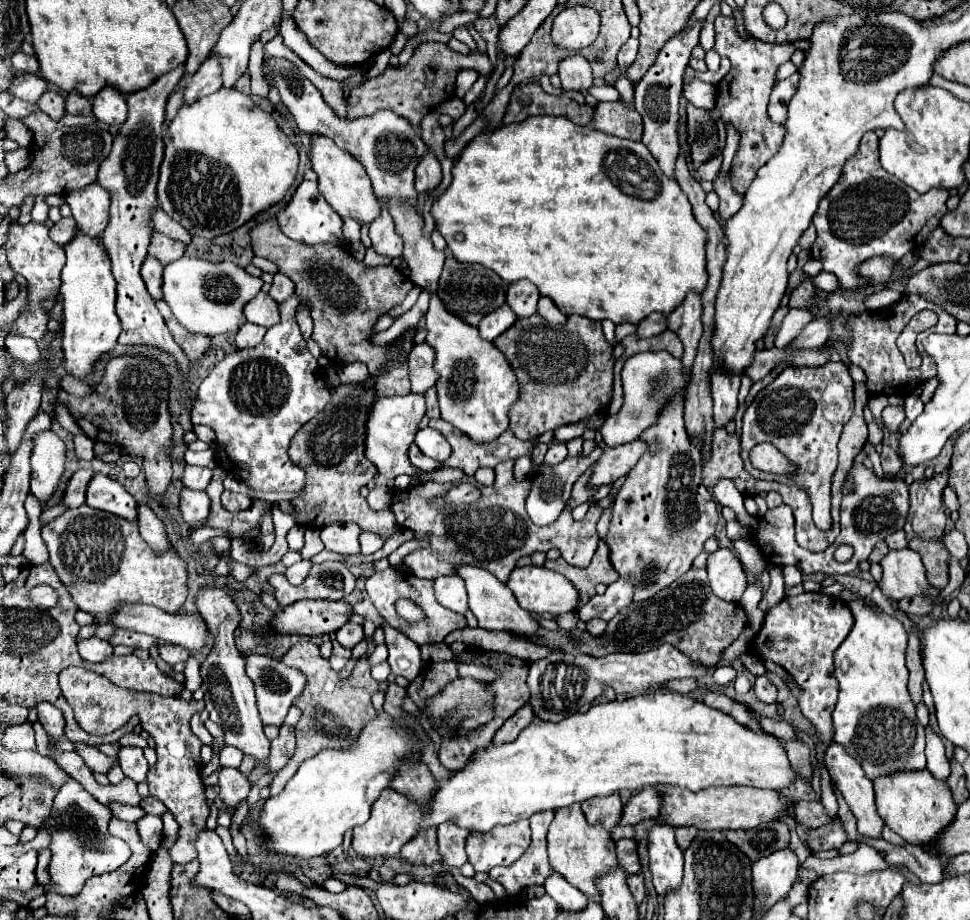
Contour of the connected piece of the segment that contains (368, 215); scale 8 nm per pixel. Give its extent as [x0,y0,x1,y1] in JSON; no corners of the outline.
[312,136,380,224]

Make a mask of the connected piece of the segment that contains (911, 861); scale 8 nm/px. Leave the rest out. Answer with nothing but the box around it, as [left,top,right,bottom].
[864,840,944,884]

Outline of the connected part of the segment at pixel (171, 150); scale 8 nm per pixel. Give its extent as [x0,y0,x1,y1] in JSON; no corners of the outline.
[158,88,298,238]

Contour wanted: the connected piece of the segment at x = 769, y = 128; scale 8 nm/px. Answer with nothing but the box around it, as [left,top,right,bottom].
[710,16,794,196]

